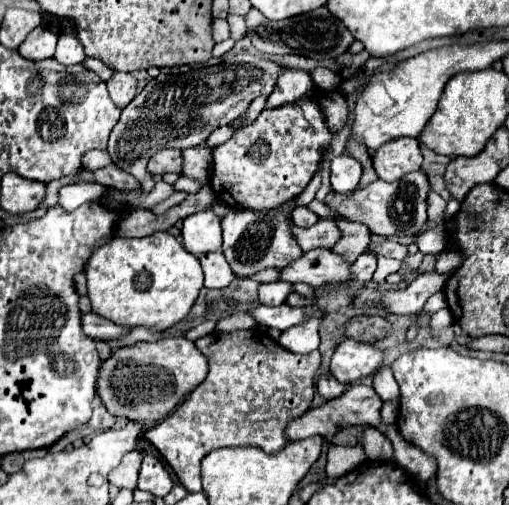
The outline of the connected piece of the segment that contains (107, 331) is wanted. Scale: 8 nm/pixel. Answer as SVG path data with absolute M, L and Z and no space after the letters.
M87 313L87 315L83 315L83 331L87 331L87 335L91 335L93 339L117 341L117 339L129 335L131 329L115 325L113 321L99 317L97 313Z

